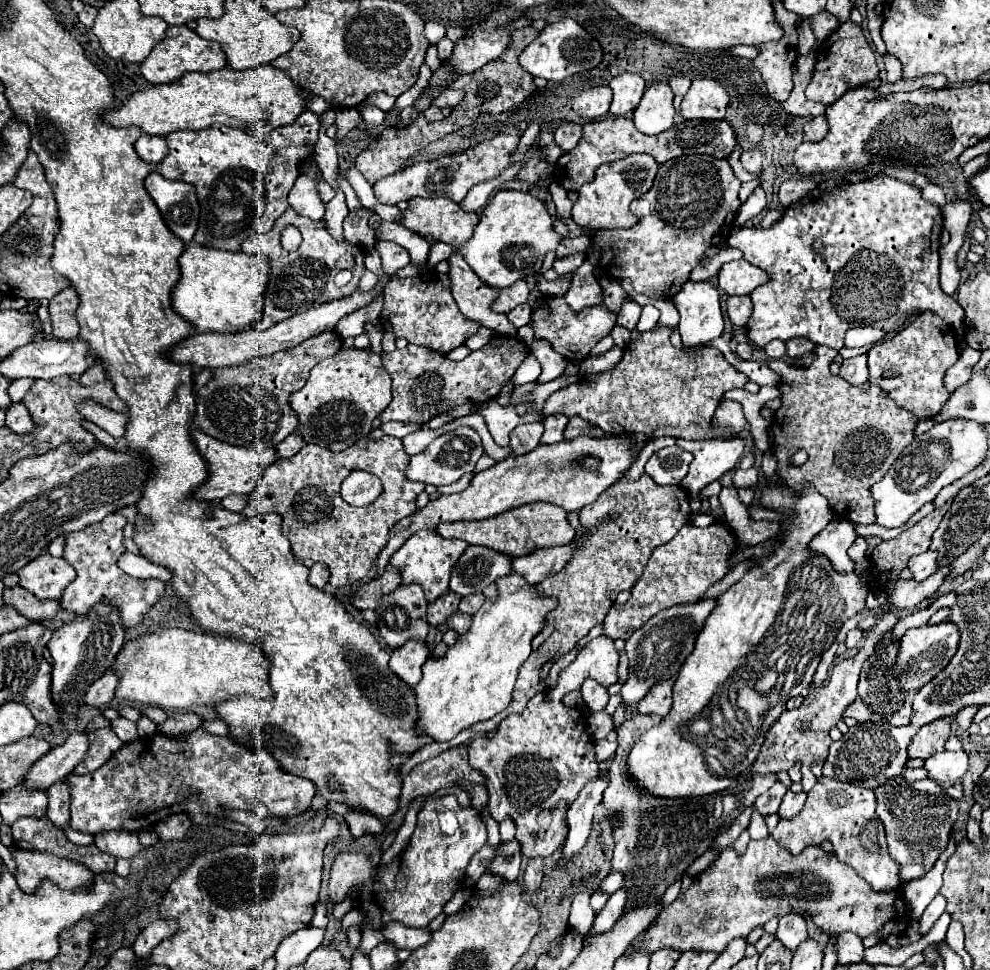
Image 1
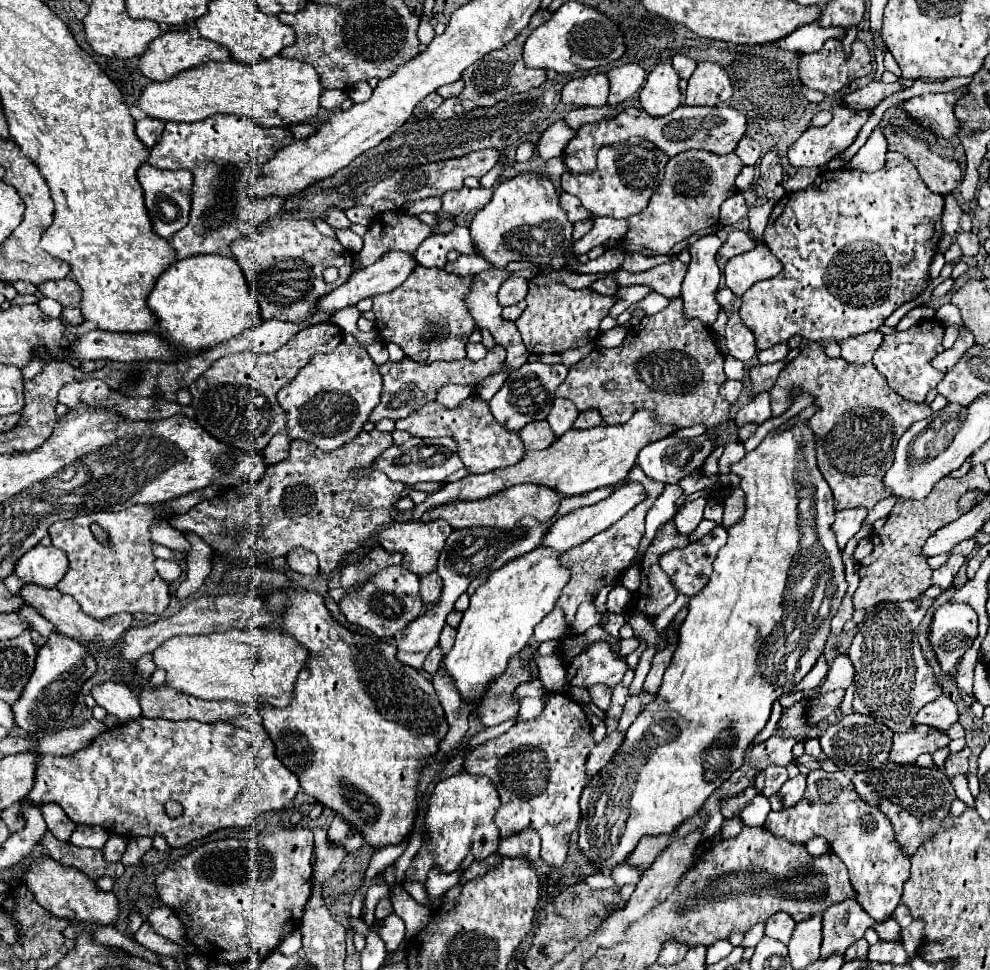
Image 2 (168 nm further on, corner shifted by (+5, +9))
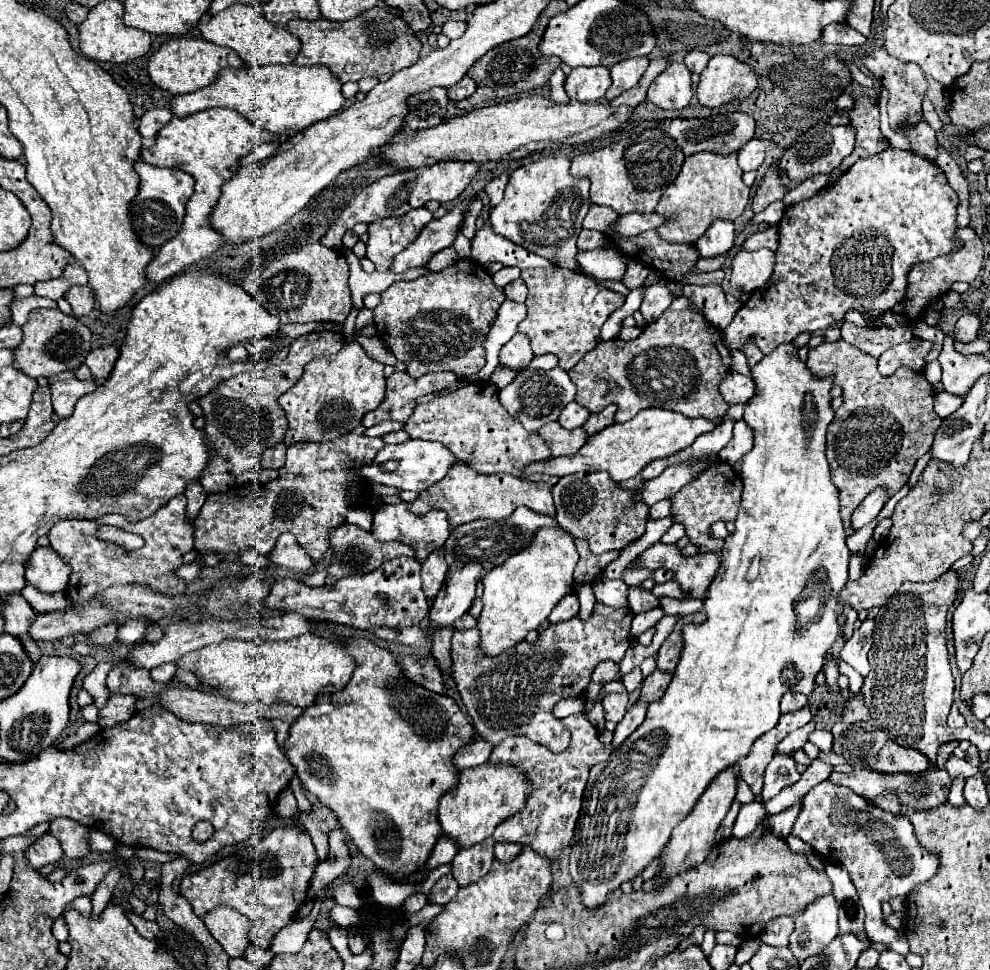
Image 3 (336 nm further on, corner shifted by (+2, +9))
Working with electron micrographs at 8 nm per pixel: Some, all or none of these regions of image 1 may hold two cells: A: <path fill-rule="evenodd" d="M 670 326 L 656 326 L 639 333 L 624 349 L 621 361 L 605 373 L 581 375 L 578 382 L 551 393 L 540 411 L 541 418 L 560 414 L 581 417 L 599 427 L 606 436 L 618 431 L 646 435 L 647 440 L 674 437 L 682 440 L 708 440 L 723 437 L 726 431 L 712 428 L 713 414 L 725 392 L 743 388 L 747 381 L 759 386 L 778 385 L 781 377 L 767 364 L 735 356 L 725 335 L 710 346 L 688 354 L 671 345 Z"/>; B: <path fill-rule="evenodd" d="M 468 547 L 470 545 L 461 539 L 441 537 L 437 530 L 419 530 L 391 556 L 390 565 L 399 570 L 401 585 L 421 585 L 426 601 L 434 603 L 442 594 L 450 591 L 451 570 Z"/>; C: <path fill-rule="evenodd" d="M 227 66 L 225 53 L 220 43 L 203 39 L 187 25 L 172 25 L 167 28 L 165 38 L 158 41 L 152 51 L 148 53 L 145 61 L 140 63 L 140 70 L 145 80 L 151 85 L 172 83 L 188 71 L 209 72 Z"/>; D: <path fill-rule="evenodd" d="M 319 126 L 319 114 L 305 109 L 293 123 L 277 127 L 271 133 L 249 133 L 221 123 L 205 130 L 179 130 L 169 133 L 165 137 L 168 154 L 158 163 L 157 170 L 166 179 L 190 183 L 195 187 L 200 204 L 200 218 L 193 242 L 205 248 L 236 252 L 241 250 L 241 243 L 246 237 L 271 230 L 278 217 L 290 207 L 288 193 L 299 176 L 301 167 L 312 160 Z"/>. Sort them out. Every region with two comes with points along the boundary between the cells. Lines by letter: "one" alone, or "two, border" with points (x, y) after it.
A: two, border (710, 346), (714, 346), (728, 362), (750, 380)
B: one
C: one
D: one

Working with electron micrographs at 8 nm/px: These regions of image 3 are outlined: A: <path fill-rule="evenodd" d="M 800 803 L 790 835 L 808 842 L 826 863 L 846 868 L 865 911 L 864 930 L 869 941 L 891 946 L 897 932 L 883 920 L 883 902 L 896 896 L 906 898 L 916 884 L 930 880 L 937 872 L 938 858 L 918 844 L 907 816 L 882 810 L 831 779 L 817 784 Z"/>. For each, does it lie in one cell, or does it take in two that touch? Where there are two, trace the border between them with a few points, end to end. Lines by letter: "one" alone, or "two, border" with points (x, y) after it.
A: one

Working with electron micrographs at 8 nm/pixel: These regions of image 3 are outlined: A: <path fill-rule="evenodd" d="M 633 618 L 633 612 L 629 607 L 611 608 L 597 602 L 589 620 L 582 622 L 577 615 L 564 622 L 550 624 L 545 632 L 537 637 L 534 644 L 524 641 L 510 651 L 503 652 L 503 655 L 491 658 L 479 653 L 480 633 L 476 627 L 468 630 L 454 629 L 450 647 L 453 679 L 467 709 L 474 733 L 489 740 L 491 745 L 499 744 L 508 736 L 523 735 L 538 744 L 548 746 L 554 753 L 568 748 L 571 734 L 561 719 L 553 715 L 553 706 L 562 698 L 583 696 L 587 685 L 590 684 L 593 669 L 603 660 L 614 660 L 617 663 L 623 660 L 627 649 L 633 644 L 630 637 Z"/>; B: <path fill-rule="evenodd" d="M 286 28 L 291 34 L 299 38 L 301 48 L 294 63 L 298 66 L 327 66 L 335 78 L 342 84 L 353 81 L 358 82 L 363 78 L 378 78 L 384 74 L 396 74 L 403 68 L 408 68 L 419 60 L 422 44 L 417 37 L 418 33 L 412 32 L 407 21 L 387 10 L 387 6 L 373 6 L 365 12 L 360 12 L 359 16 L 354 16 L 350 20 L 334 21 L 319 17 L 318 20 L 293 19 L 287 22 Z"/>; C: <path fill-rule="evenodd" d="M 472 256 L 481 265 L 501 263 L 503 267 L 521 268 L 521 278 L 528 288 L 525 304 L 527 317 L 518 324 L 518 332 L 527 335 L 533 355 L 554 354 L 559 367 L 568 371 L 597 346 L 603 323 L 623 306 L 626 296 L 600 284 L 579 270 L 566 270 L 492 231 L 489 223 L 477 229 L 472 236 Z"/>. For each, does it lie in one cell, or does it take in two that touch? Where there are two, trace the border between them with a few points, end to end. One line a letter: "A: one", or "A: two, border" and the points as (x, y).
A: one
B: one
C: two, border (557, 266), (551, 268), (534, 267), (522, 270)

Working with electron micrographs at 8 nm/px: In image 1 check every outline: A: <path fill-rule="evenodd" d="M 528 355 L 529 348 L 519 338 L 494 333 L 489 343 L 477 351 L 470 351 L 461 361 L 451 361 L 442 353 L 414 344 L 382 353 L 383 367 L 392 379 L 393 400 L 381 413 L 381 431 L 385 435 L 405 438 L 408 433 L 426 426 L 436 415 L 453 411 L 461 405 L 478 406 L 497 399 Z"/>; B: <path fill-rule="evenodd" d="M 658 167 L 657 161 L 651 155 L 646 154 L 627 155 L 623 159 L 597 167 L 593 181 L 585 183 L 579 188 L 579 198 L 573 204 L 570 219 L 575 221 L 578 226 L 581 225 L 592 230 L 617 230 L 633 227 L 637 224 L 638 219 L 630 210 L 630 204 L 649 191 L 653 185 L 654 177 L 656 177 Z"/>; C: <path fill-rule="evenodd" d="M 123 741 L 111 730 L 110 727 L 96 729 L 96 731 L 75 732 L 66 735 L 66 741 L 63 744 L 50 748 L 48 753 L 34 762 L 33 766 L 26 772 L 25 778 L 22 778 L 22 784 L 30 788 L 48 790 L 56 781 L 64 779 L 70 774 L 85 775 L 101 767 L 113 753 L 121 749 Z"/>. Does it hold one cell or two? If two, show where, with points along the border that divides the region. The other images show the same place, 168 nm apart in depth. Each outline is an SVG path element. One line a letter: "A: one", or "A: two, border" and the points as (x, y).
A: two, border (383, 422), (399, 420), (422, 425)
B: one
C: two, border (89, 733), (90, 745), (82, 759), (72, 770), (73, 773)

